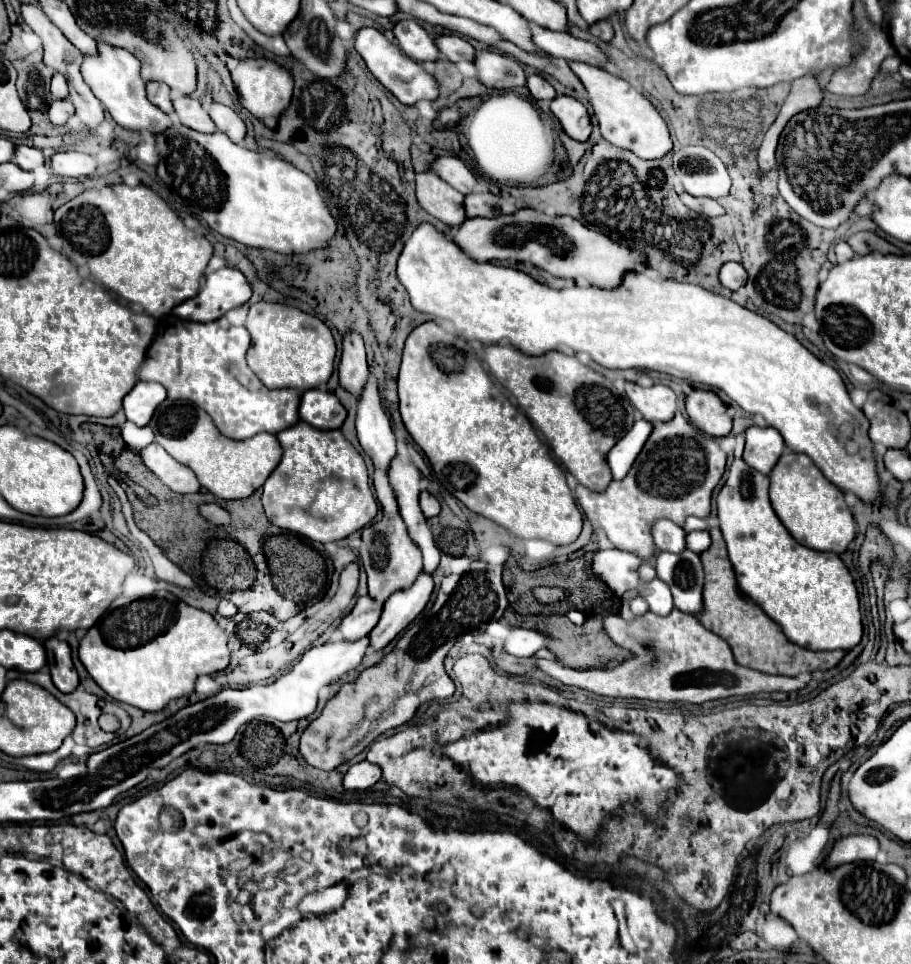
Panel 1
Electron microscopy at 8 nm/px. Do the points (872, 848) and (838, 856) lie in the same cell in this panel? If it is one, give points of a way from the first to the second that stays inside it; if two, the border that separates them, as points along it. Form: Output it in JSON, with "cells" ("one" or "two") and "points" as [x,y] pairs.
{"cells":"one","points":[[853,842]]}

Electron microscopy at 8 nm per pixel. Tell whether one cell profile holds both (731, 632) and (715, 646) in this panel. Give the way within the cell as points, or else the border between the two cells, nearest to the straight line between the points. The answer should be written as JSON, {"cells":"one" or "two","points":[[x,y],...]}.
{"cells":"two","points":[[694,615],[694,618],[704,628],[714,632],[714,634],[723,638],[730,645],[734,660],[740,666],[767,674]]}

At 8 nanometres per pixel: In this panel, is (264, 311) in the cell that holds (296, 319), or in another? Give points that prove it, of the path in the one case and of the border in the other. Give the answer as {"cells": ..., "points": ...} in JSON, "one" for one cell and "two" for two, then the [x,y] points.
{"cells":"one","points":[[281,311]]}

